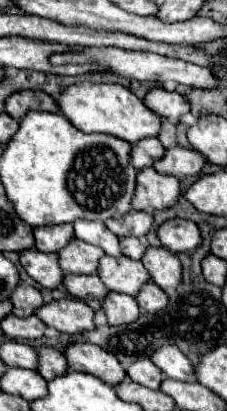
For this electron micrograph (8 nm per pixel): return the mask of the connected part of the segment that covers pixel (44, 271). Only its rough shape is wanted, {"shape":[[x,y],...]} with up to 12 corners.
{"shape":[[20,252],[20,264],[44,288],[64,280],[56,254]]}

